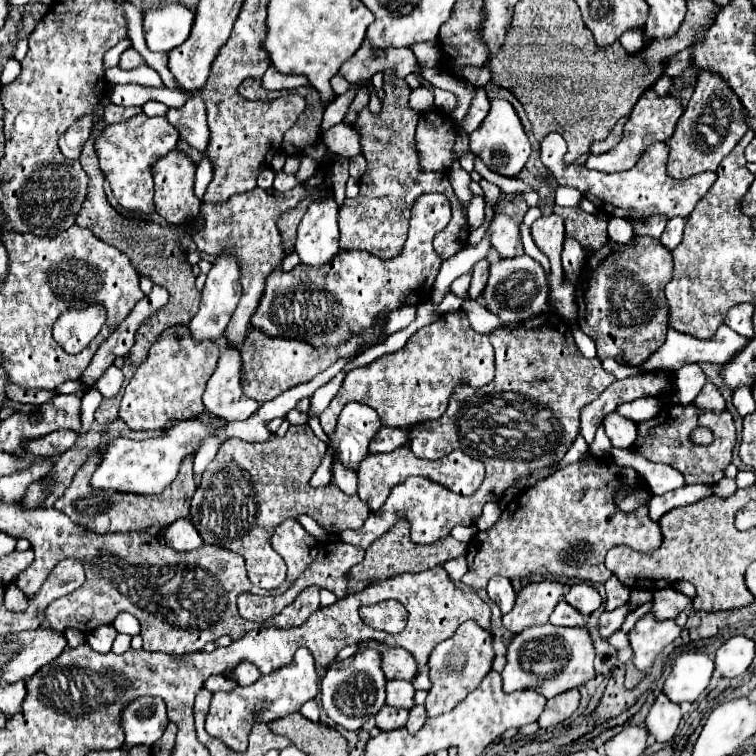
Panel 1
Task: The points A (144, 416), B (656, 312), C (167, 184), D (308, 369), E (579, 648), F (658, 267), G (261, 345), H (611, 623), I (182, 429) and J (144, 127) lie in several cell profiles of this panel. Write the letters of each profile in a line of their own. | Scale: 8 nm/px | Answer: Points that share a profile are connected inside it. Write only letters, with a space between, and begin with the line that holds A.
A
B F
C
D G
E
H
I
J

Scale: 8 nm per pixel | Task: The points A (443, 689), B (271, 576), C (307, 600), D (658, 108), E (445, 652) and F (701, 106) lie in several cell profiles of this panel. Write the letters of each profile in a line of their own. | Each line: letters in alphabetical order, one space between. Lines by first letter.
A E
B
C
D
F

